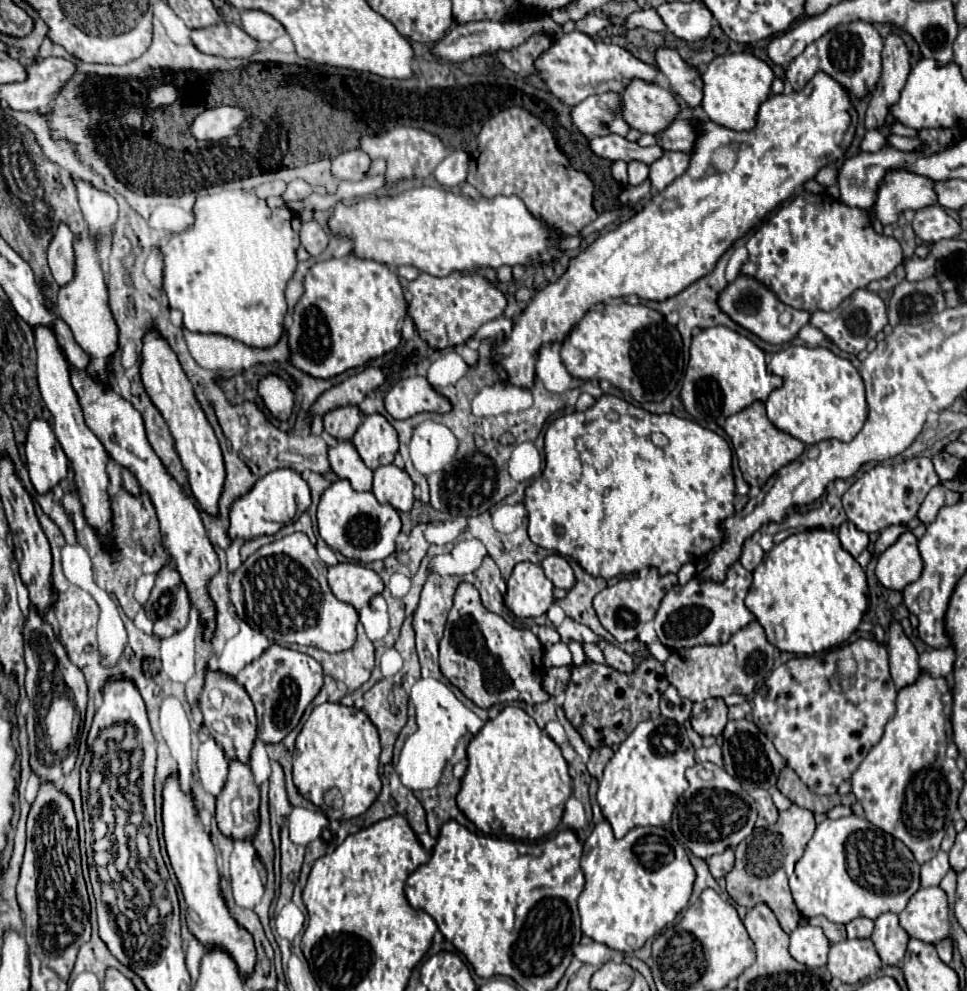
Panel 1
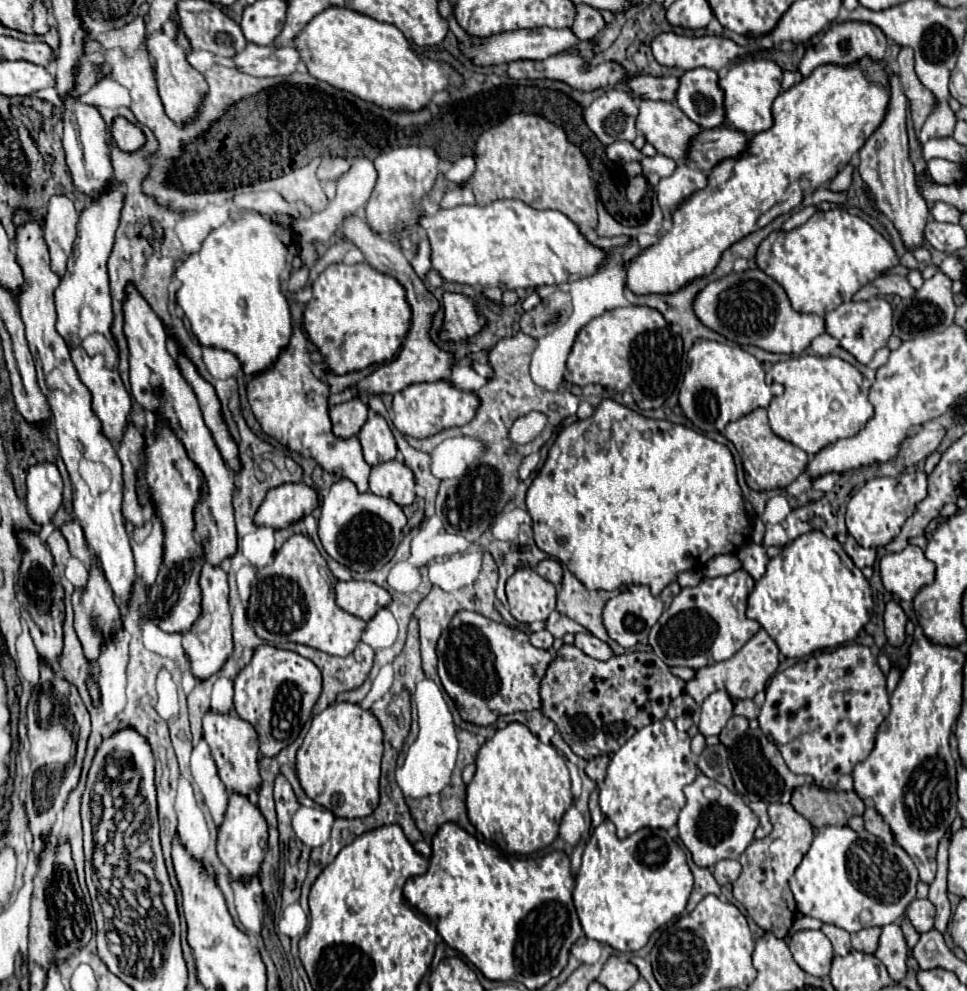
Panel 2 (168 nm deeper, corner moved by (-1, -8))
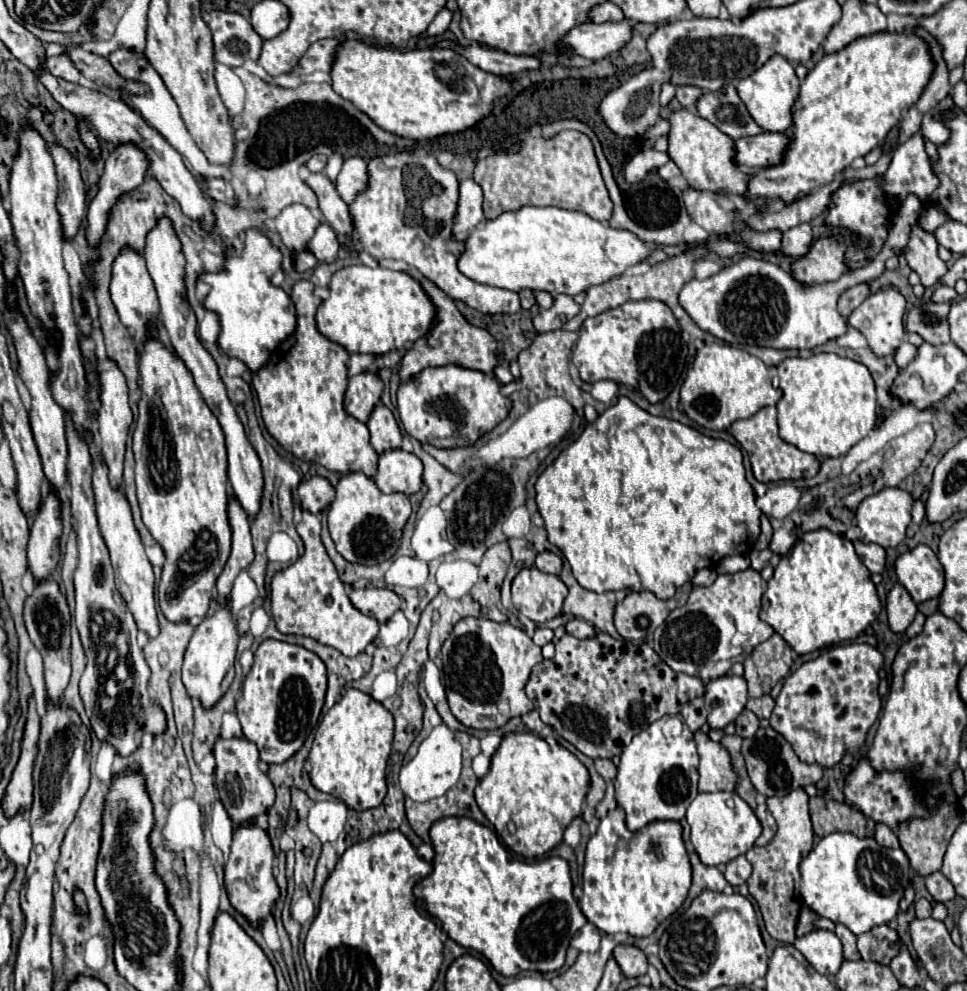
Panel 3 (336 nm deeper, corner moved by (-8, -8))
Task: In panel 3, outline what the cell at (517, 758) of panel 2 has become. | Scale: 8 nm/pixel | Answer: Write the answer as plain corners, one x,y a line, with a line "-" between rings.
509,733
491,759
489,773
479,781
475,799
499,835
499,815
509,815
515,823
511,839
503,839
517,855
541,857
563,839
567,825
581,815
583,799
589,791
587,767
565,747
549,745
535,733

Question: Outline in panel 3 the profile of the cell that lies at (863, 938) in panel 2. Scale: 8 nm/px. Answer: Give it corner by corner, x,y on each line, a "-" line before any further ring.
877,925
867,933
857,937
859,953
865,961
875,961
881,965
889,965
891,959
901,949
901,939
897,931
889,925

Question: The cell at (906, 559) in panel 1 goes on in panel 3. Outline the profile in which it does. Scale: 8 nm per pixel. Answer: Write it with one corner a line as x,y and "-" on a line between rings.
917,545
903,553
895,561
895,571
915,603
937,599
945,587
943,565
927,545

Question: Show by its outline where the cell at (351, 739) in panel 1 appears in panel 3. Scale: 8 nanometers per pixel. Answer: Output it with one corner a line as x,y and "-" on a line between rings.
349,689
319,723
309,763
311,783
341,801
351,809
365,811
379,807
387,793
385,767
393,741
393,715
371,695

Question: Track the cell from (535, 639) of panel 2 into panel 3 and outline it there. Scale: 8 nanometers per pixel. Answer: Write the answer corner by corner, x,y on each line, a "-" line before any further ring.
537,627
537,629
535,629
535,635
533,635
533,643
535,643
535,645
543,647
543,645
549,643
551,639
553,639
553,631
551,631
551,629
547,629
547,627

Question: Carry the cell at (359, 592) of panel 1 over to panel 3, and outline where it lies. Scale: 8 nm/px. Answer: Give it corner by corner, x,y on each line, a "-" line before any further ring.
351,589
349,599
361,613
375,617
379,623
385,623
395,611
401,609
401,597
391,589

